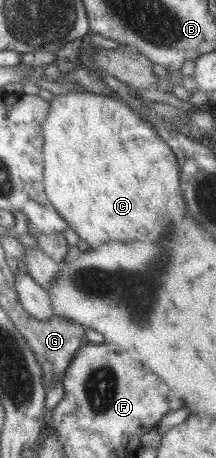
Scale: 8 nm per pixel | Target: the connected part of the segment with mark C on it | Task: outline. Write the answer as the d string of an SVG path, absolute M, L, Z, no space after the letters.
M69 92L66 94L54 94L49 100L46 118L42 121L43 139L43 189L48 201L54 206L58 215L67 223L82 241L90 247L98 247L108 241L150 241L158 237L172 219L176 219L184 207L182 201L182 189L180 189L179 167L176 158L168 144L154 131L153 125L143 120L134 110L131 104L123 103L119 98L96 95L84 92Z

